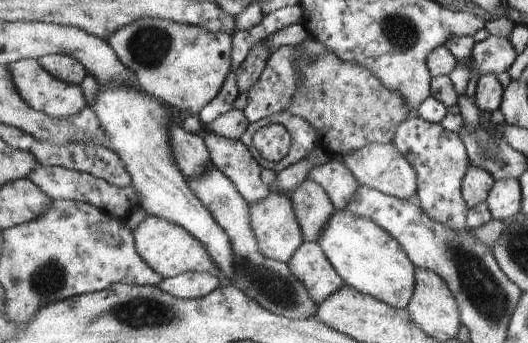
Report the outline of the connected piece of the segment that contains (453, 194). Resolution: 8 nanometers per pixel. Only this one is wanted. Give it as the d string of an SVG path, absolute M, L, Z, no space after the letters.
M418 116L406 118L398 124L393 143L418 172L418 205L436 222L442 222L452 230L467 228L469 204L463 196L463 182L466 174L469 174L470 160L459 134L445 130L441 123L430 123Z

